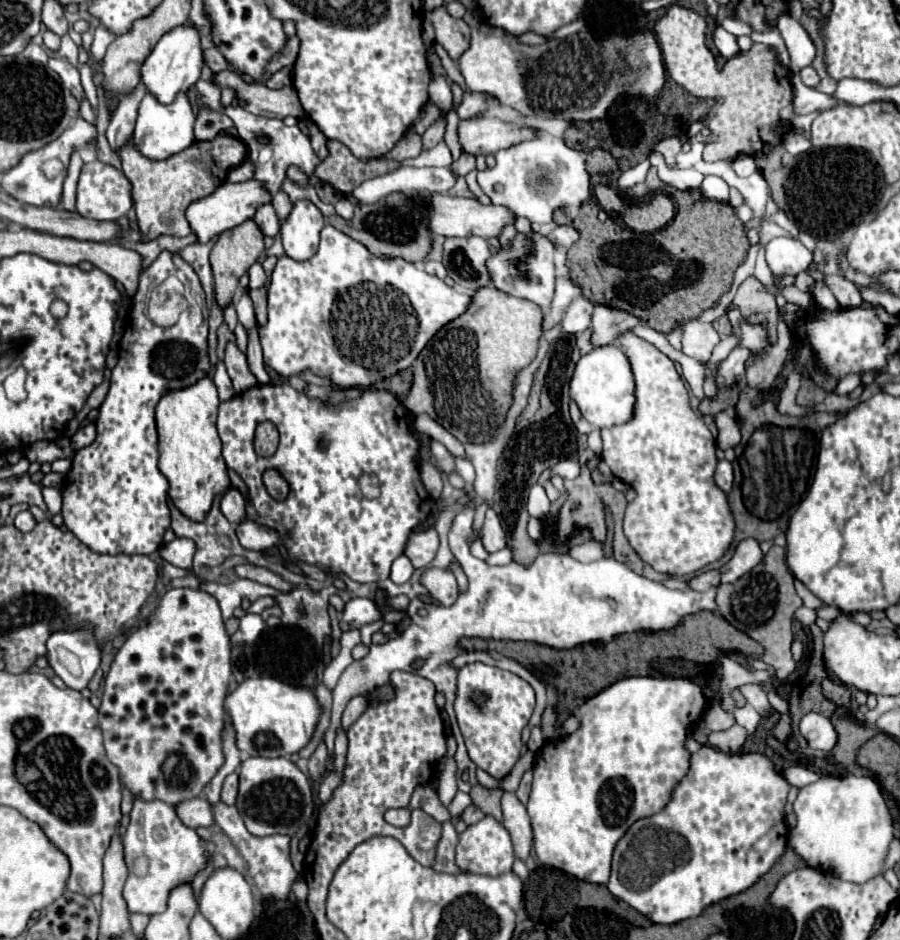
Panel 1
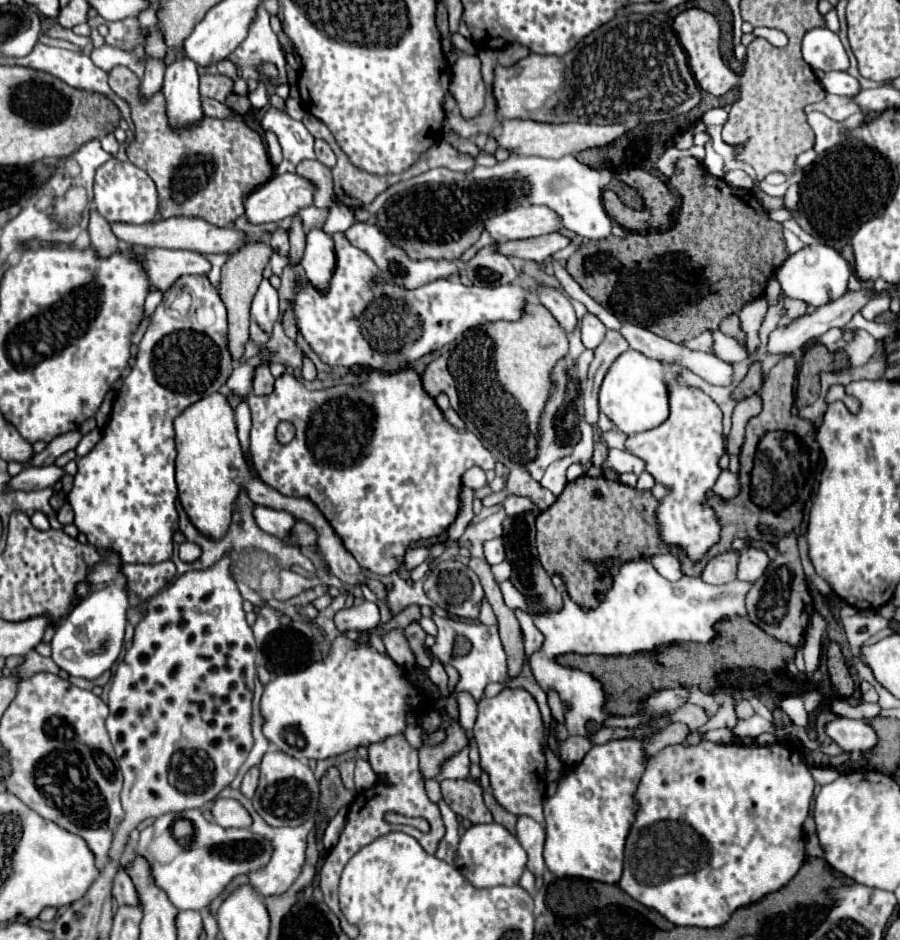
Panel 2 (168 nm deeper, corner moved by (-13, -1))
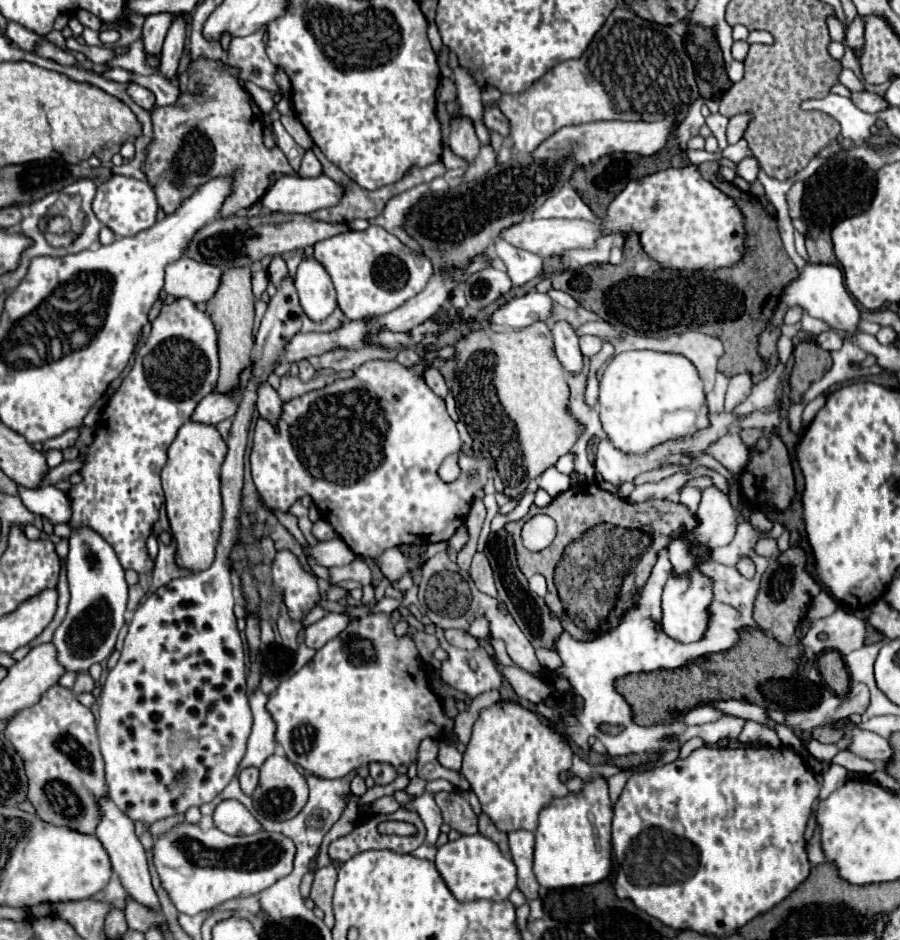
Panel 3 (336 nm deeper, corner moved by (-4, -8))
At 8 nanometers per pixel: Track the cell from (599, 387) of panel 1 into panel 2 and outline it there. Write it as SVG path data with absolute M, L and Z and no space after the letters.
M635 349L621 353L609 367L601 389L599 389L599 411L605 413L617 429L625 435L641 433L661 425L669 415L667 405L667 383L663 375L663 365L655 359L641 355Z

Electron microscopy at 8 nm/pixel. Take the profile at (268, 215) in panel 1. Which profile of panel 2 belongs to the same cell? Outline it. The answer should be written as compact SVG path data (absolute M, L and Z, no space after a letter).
M275 229L275 231L271 233L269 245L271 245L277 253L287 255L287 253L289 253L289 239L287 239L287 231L285 231L285 229Z

